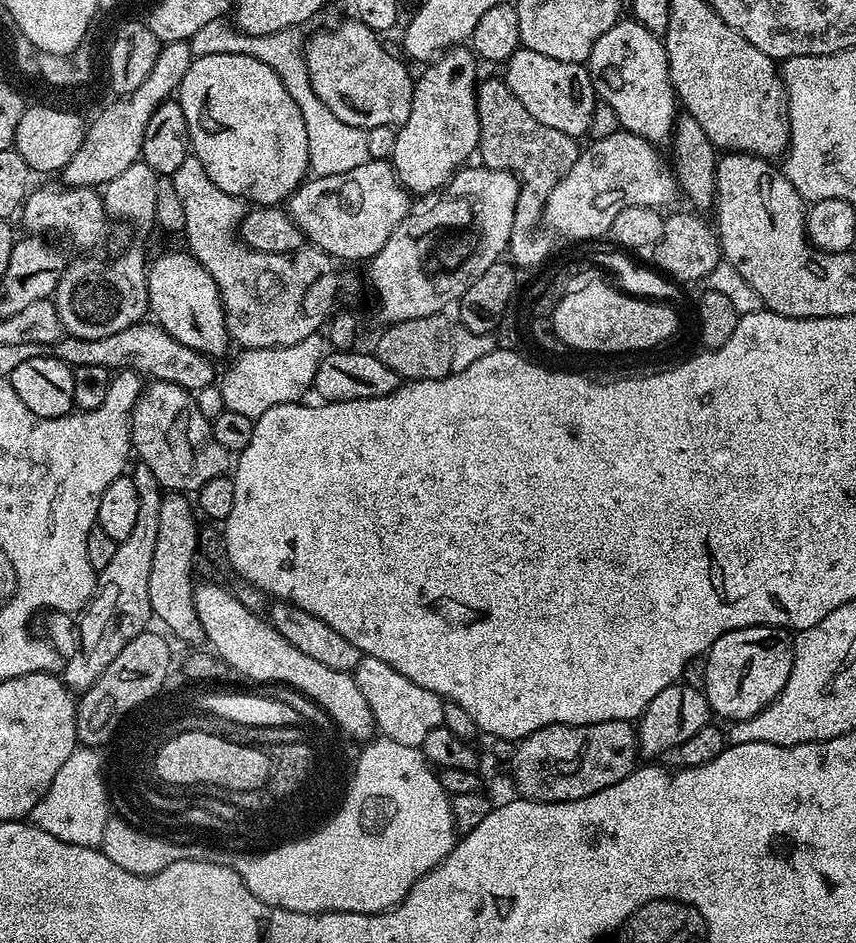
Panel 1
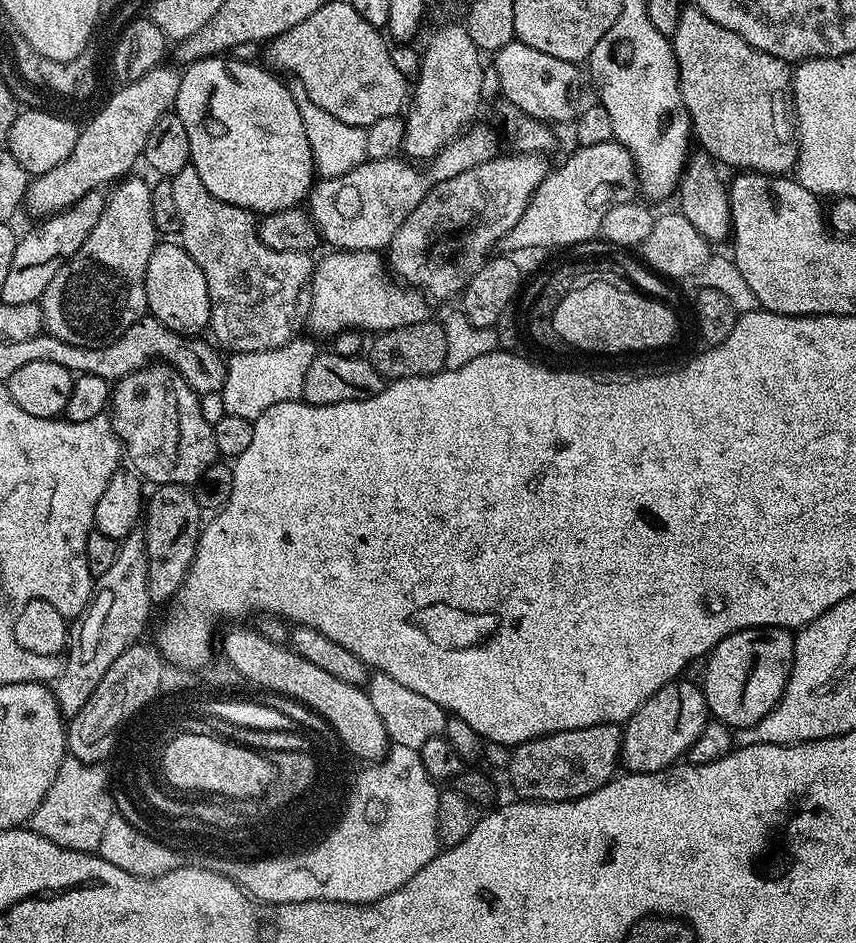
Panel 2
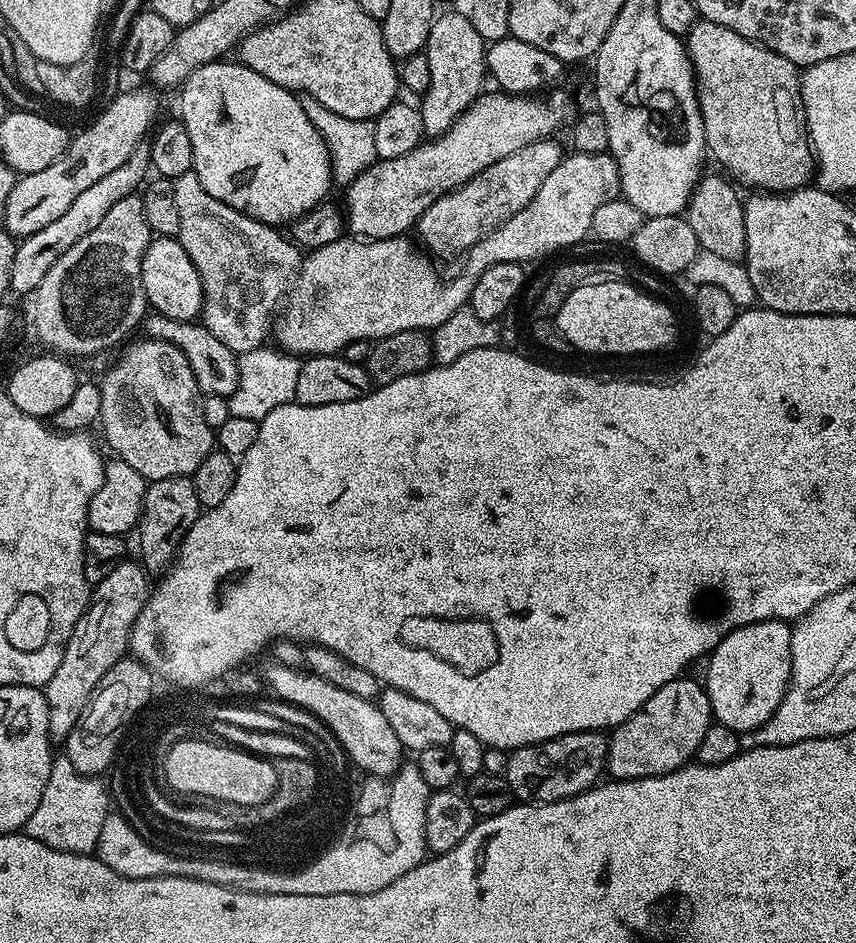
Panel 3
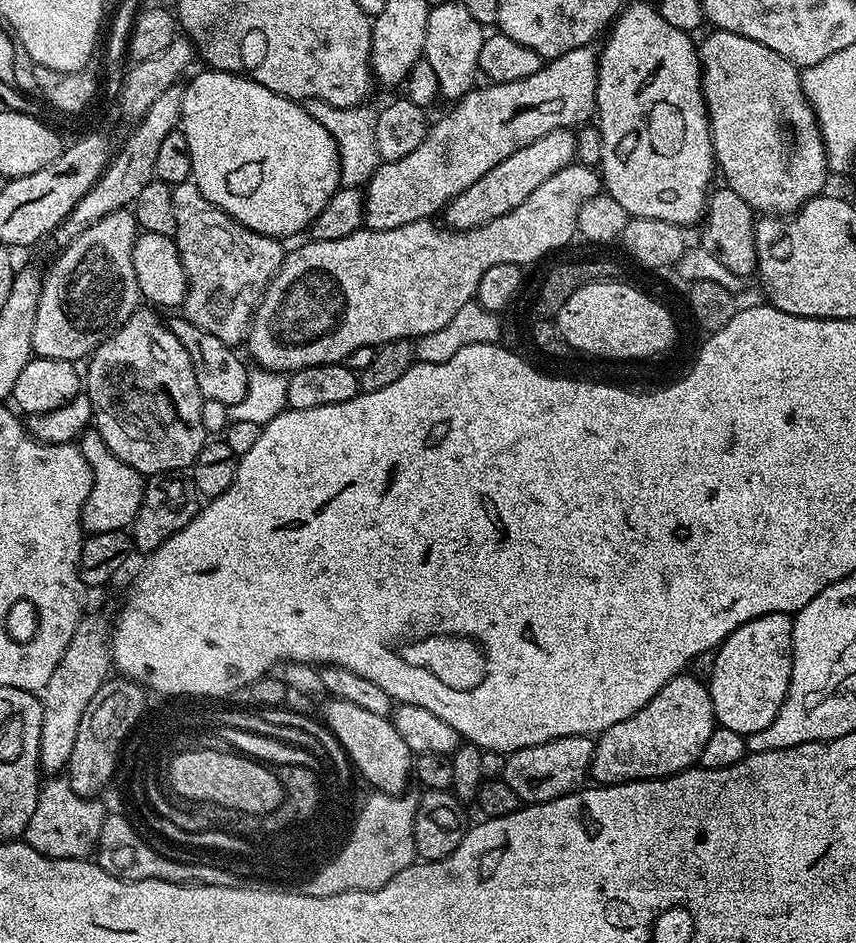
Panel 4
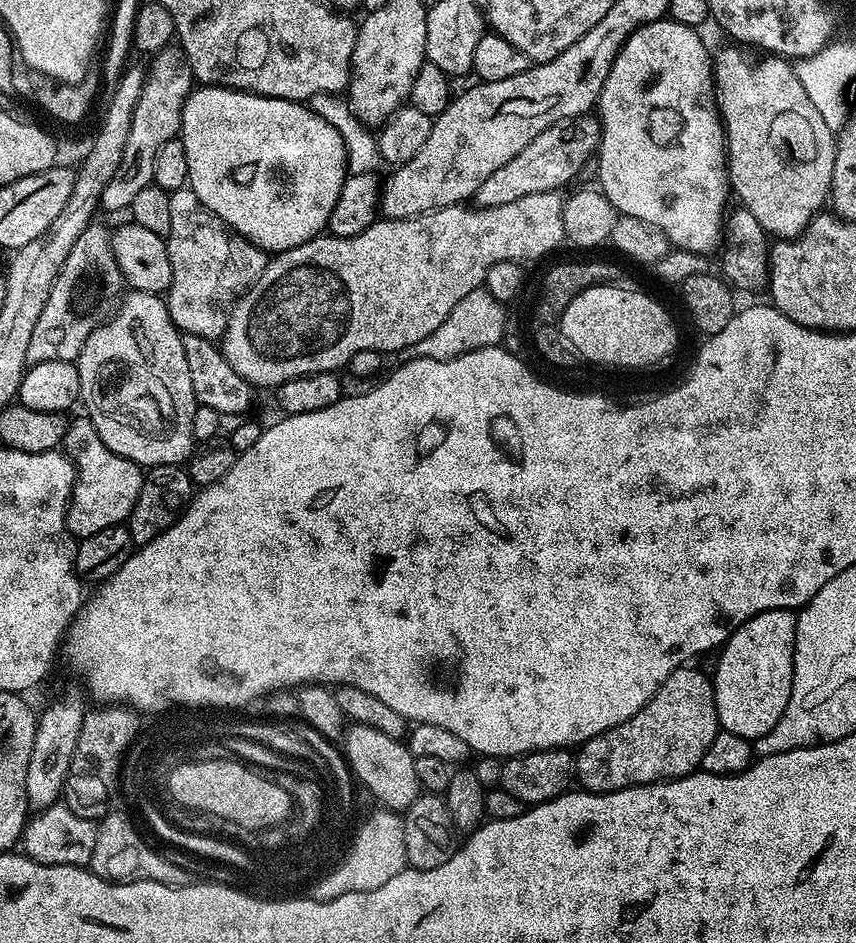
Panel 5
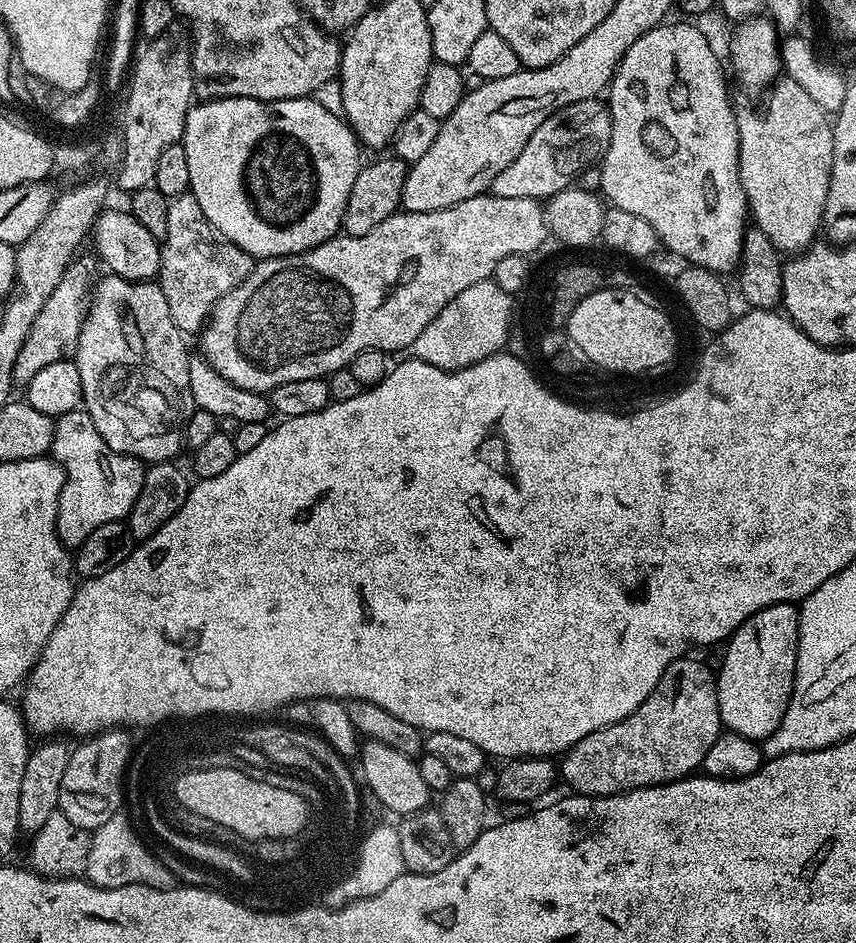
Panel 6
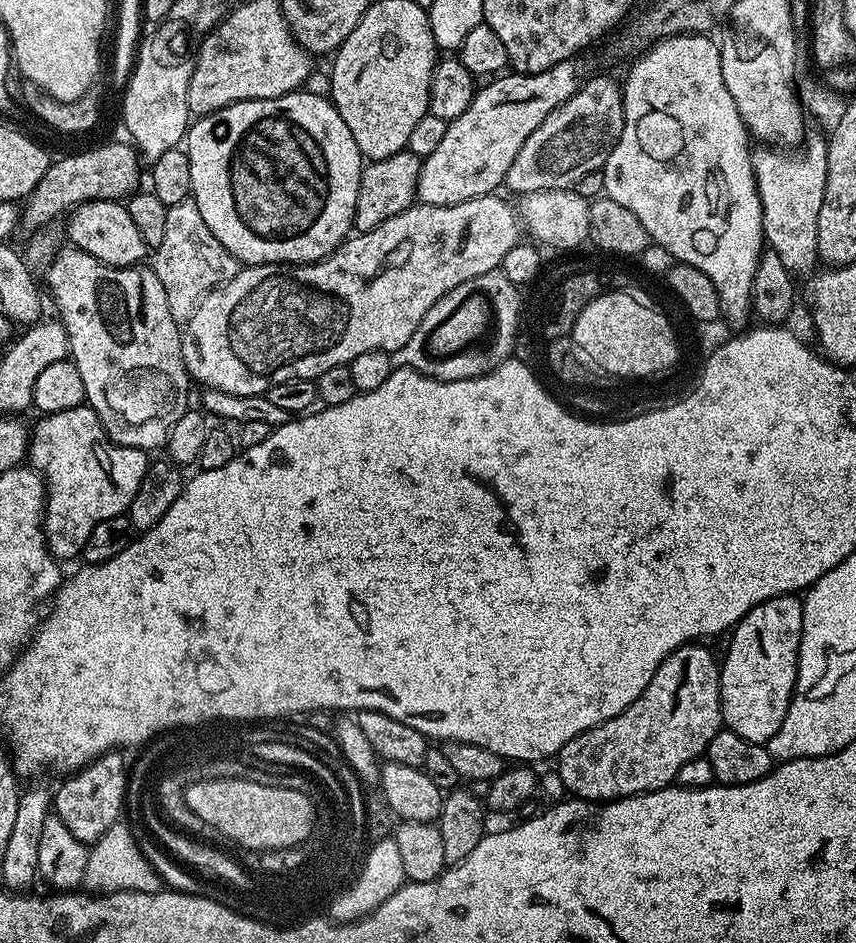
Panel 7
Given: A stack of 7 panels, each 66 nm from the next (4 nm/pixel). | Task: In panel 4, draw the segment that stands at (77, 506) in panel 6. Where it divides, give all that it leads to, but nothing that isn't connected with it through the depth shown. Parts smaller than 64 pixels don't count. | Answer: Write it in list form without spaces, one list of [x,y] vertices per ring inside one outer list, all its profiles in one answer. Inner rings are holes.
[[[95,430],[85,432],[78,441],[78,447],[92,471],[92,489],[82,506],[80,515],[83,531],[91,534],[127,529],[138,514],[138,506],[142,506],[145,477],[112,453],[106,442],[102,442],[99,432]]]

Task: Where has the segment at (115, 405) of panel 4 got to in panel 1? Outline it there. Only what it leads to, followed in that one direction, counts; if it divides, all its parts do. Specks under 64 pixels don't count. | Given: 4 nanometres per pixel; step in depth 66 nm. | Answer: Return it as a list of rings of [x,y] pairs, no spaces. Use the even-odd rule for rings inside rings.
[[[152,380],[141,391],[132,411],[132,447],[139,463],[150,468],[161,489],[172,494],[194,494],[210,478],[225,475],[230,453],[212,436],[212,425],[202,418],[196,397],[182,386],[165,380]]]

